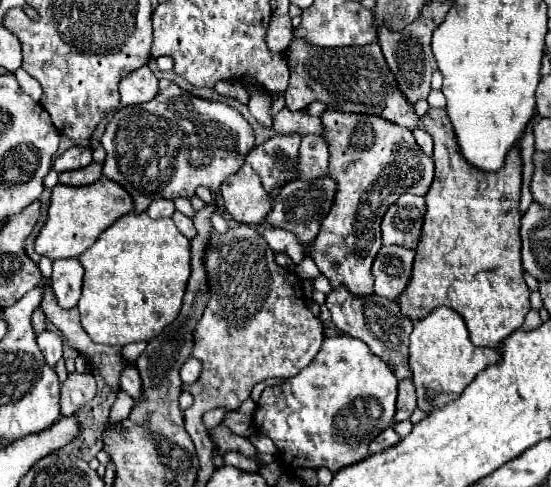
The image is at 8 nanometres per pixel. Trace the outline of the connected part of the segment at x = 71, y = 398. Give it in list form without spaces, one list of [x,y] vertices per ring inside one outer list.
[[[69,374],[67,382],[61,386],[61,416],[75,414],[83,404],[93,400],[97,394],[97,384],[93,374]]]

